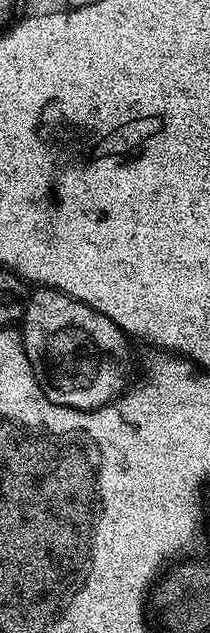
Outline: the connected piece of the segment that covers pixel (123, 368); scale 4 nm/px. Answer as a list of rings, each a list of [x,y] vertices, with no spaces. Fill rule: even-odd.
[[[39,287],[28,296],[25,315],[21,322],[21,336],[23,350],[41,391],[61,407],[99,409],[121,396],[132,384],[131,351],[127,347],[129,341],[123,330],[113,323],[113,319],[101,315],[93,307],[61,291]]]

